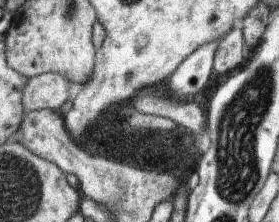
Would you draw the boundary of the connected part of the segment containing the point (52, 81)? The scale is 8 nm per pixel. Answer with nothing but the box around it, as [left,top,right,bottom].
[21,73,75,112]

